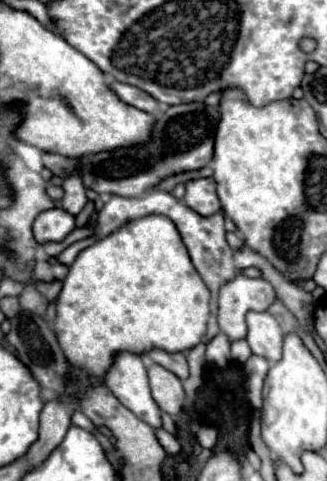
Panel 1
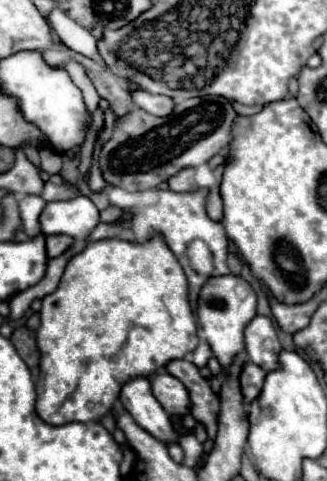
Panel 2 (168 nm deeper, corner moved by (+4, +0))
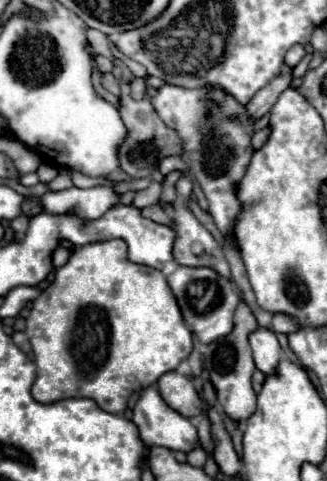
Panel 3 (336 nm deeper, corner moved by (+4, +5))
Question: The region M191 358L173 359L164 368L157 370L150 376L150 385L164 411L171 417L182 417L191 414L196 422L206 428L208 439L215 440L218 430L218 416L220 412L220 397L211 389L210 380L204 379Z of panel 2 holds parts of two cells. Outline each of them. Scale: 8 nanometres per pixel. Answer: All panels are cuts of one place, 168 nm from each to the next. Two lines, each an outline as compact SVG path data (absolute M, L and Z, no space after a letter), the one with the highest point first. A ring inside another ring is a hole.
M191 358L173 359L164 367L167 373L182 381L190 397L190 414L206 428L208 439L215 440L218 430L220 397L211 389L210 380L200 375Z
M161 368L150 376L150 385L164 411L171 417L182 417L190 413L190 397L187 388L173 377L167 370Z

